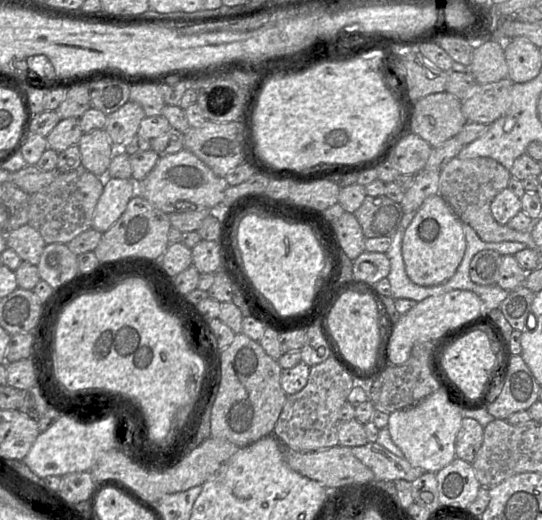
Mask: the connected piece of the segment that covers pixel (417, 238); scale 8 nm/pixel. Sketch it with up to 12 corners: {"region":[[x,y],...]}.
{"region":[[438,193],[405,229],[402,257],[421,286],[449,280],[463,222]]}

